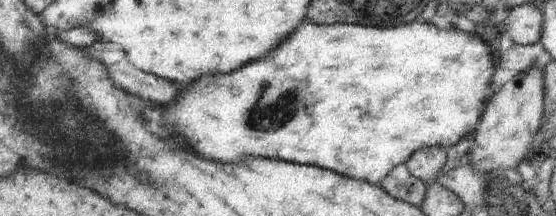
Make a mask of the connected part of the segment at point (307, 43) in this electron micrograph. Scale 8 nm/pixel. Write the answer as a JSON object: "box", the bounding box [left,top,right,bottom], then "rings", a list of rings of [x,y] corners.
{"box":[144,18,495,185],"rings":[[[422,18],[417,21],[411,20],[409,24],[397,27],[371,27],[353,23],[317,25],[303,20],[285,40],[281,40],[281,44],[271,48],[271,52],[265,52],[265,56],[232,73],[202,76],[190,85],[185,85],[181,94],[178,95],[179,98],[176,98],[177,102],[165,105],[167,108],[153,104],[153,108],[147,109],[144,113],[144,119],[149,120],[149,128],[157,136],[167,136],[167,134],[183,136],[189,142],[189,146],[193,146],[193,150],[197,150],[197,154],[201,154],[207,160],[237,164],[245,156],[277,158],[277,160],[287,160],[287,162],[297,162],[297,164],[313,164],[313,166],[337,172],[341,176],[349,176],[353,180],[376,185],[382,182],[395,166],[405,164],[413,152],[419,148],[441,146],[447,150],[448,147],[455,146],[464,136],[470,136],[481,120],[481,112],[486,106],[485,102],[488,103],[489,86],[491,86],[493,74],[495,74],[495,62],[491,56],[491,48],[477,34],[461,32],[454,27],[454,24],[450,28],[441,30],[423,21]]]}

